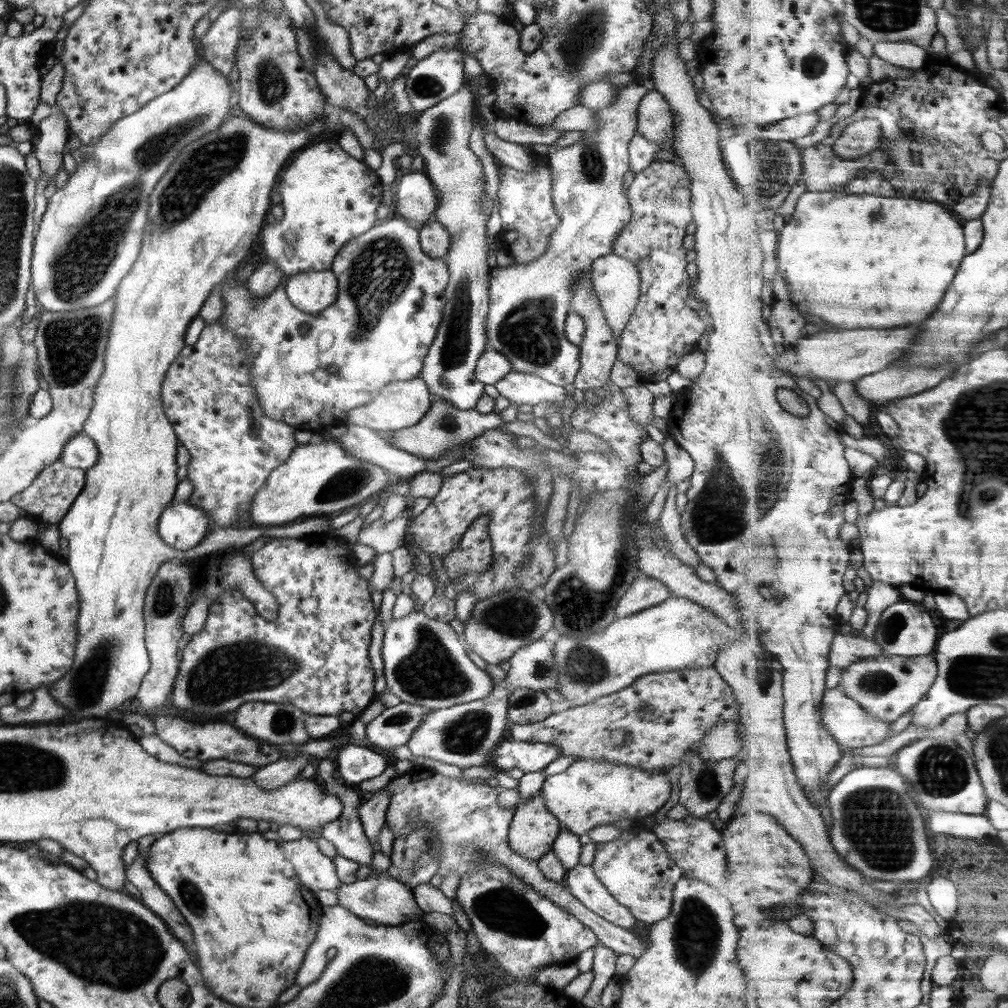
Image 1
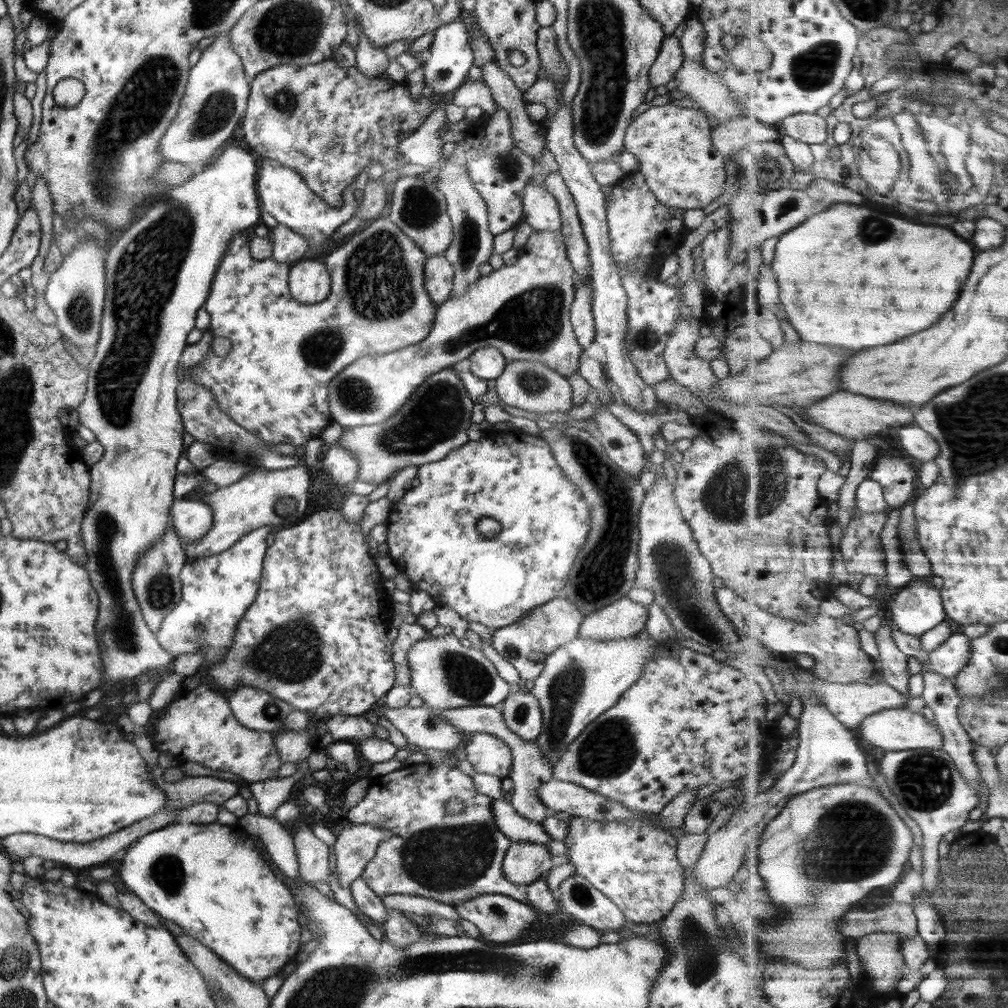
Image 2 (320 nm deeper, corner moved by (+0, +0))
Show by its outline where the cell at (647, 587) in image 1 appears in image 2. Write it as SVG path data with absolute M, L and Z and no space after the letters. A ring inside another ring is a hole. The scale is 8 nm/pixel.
M627 597L583 618L579 636L592 640L616 640L645 629L648 607Z

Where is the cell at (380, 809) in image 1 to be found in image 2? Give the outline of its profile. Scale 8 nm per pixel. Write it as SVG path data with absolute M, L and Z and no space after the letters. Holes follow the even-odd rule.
M345 821L331 851L336 855L336 872L341 888L350 885L361 876L365 866L372 860L380 841L392 834L385 828L356 825Z

